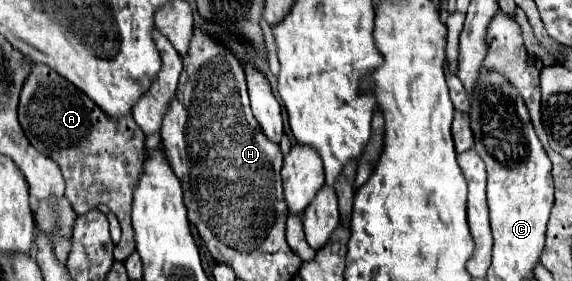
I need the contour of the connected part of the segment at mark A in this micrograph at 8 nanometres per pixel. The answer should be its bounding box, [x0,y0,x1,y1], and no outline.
[19,64,145,260]

